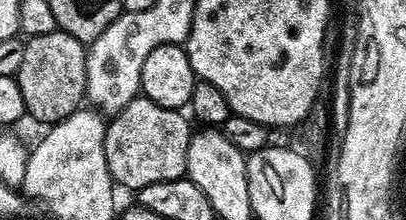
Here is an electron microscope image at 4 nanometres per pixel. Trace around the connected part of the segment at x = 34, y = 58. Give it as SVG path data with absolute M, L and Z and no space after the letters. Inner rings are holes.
M60 28L47 32L46 35L35 35L25 42L23 48L23 61L20 63L16 74L19 84L19 92L23 92L23 104L25 113L31 119L44 124L61 122L67 116L71 116L86 101L85 85L87 84L87 53L86 43L80 42L75 36L71 36Z

